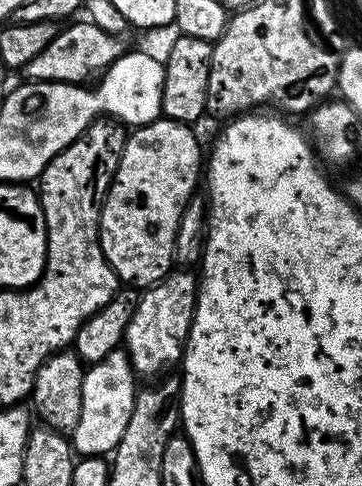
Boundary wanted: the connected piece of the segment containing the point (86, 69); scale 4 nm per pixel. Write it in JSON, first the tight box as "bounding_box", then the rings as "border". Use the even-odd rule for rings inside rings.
{"bounding_box":[21,20,125,84],"border":[[[90,20],[83,22],[72,21],[72,26],[64,25],[59,33],[29,60],[29,64],[21,67],[28,83],[32,82],[66,82],[68,84],[83,84],[96,76],[102,75],[125,52],[124,39],[115,37],[109,32],[102,31],[97,24]],[[95,74],[95,75],[94,75]]]}

